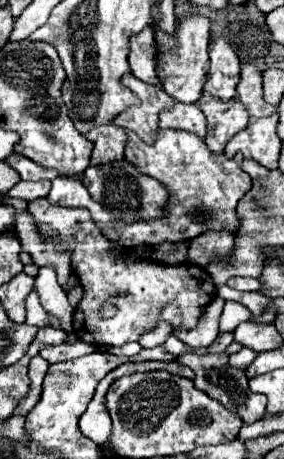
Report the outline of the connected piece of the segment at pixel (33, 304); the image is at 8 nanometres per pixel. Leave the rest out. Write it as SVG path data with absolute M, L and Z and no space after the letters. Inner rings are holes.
M32 288L32 294L28 296L26 300L26 324L34 324L38 328L44 328L44 326L50 326L48 324L48 316L38 300L38 290Z

